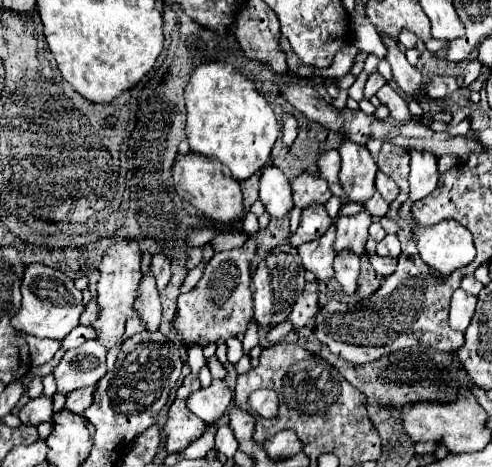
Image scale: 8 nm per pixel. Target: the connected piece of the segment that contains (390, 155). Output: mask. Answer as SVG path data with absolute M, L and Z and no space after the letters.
M384 143L382 149L380 149L380 153L378 153L378 157L376 157L376 163L378 163L378 169L384 171L386 175L390 175L396 181L396 185L400 187L400 195L390 203L390 209L386 213L388 219L400 221L398 219L398 209L408 199L409 194L407 177L410 171L410 157L408 157L408 151L400 149L396 145Z

